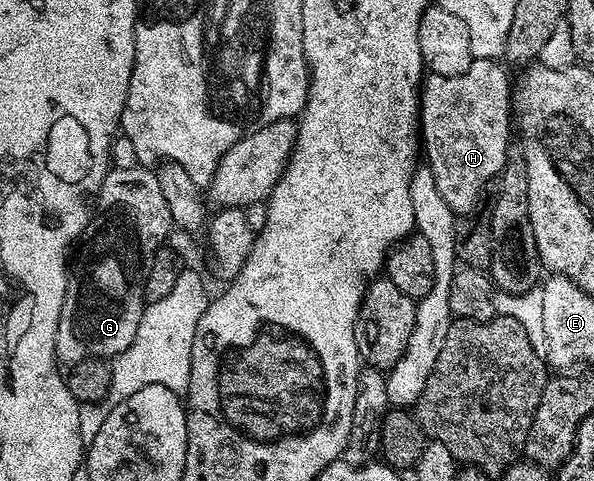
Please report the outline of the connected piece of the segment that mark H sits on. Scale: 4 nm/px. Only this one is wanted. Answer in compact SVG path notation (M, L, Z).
M477 57L469 63L469 71L461 71L461 75L437 75L436 73L427 73L421 86L419 95L419 128L421 130L421 149L427 153L426 166L433 171L433 179L437 182L437 191L441 191L441 199L449 205L451 210L457 215L467 213L479 201L479 192L502 171L507 165L507 148L513 141L513 81L507 78L508 70L502 64L499 66L498 60L489 57Z

